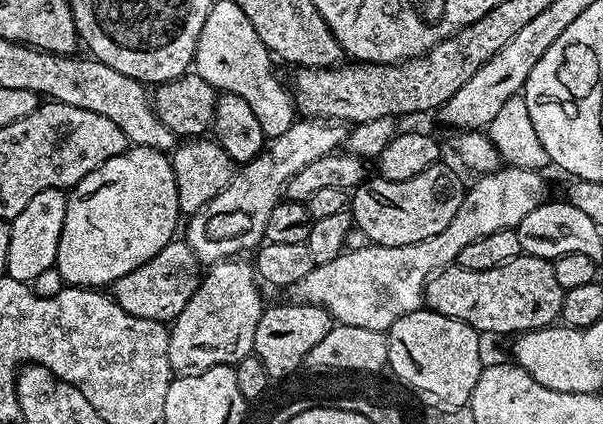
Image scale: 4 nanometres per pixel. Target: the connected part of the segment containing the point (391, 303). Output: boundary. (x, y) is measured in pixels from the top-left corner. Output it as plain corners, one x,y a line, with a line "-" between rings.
508,165
489,174
478,174
474,183
468,184
459,213
451,217
443,233
435,233
427,241
415,241
415,245
388,247
374,243
363,249
344,250
335,261
314,265
311,273
297,283
296,298
327,308
337,323
388,332
399,317
422,310
429,278
456,264
463,245
471,245
471,241
479,241
479,237
488,237
490,233
516,229
527,213
546,201
543,176
541,171

